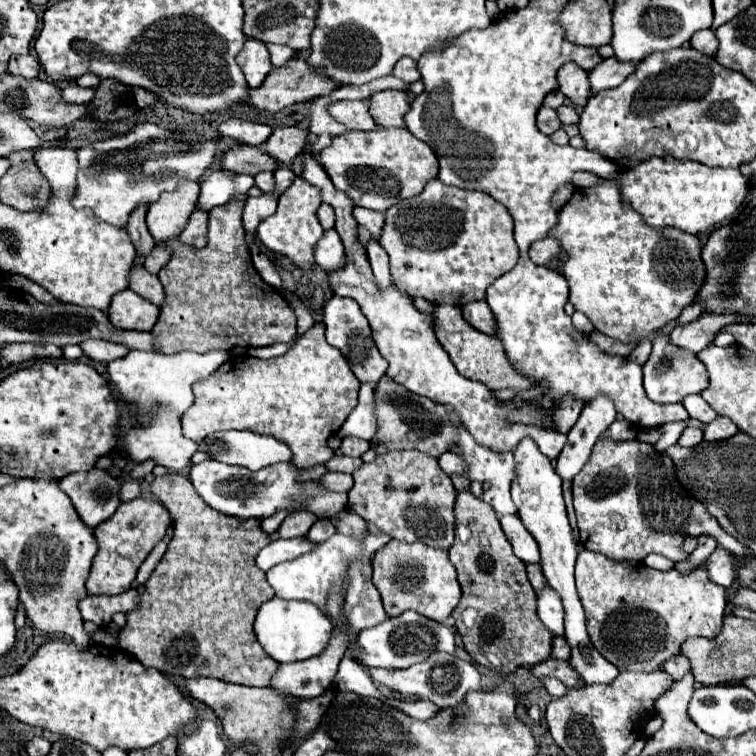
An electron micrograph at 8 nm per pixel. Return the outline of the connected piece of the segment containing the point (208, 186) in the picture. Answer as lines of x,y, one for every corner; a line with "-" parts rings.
222,169
210,171
202,185
200,185
200,199
198,199
198,209
202,211
212,211
214,207
226,205
234,197
248,195
252,189
254,179
250,175
226,175

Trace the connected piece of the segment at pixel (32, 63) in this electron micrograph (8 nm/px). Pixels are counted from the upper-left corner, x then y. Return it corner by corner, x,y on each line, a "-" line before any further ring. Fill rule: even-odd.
12,55
8,61
8,71
20,77
38,77
40,65
32,55

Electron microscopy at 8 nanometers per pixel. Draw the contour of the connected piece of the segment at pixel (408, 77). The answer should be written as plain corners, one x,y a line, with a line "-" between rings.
400,59
394,67
394,75
406,83
414,83
420,79
420,73
416,69
416,63
412,59

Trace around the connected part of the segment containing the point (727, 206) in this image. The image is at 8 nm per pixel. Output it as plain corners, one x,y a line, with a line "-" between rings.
650,157
642,165
620,173
618,187
622,201
640,213
648,227
674,227
684,233
700,235
716,229
742,205
748,193
748,179
740,169
712,169
686,159

